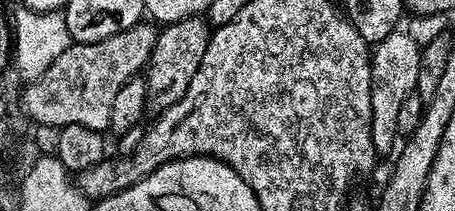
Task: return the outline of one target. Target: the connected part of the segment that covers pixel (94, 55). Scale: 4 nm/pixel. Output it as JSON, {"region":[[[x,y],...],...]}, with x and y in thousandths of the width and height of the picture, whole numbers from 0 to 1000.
{"region":[[[303,104],[290,114],[279,142],[270,142],[262,161],[244,161],[244,180],[233,190],[220,190],[218,199],[200,199],[198,209],[174,209],[167,199],[154,204],[147,237],[138,237],[138,256],[130,256],[130,275],[121,275],[121,294],[112,294],[112,313],[103,313],[103,332],[81,379],[66,379],[53,403],[51,431],[42,455],[42,493],[59,545],[73,564],[75,592],[101,588],[103,597],[121,597],[123,607],[145,607],[158,588],[171,588],[174,597],[200,597],[200,616],[209,616],[218,630],[229,630],[240,607],[244,578],[244,483],[253,483],[253,445],[262,445],[262,422],[270,408],[270,389],[286,379],[290,360],[303,355],[325,308],[327,280],[332,275],[332,237],[341,237],[341,199],[345,194],[347,137],[338,128],[334,109],[319,114],[321,104]]]}

